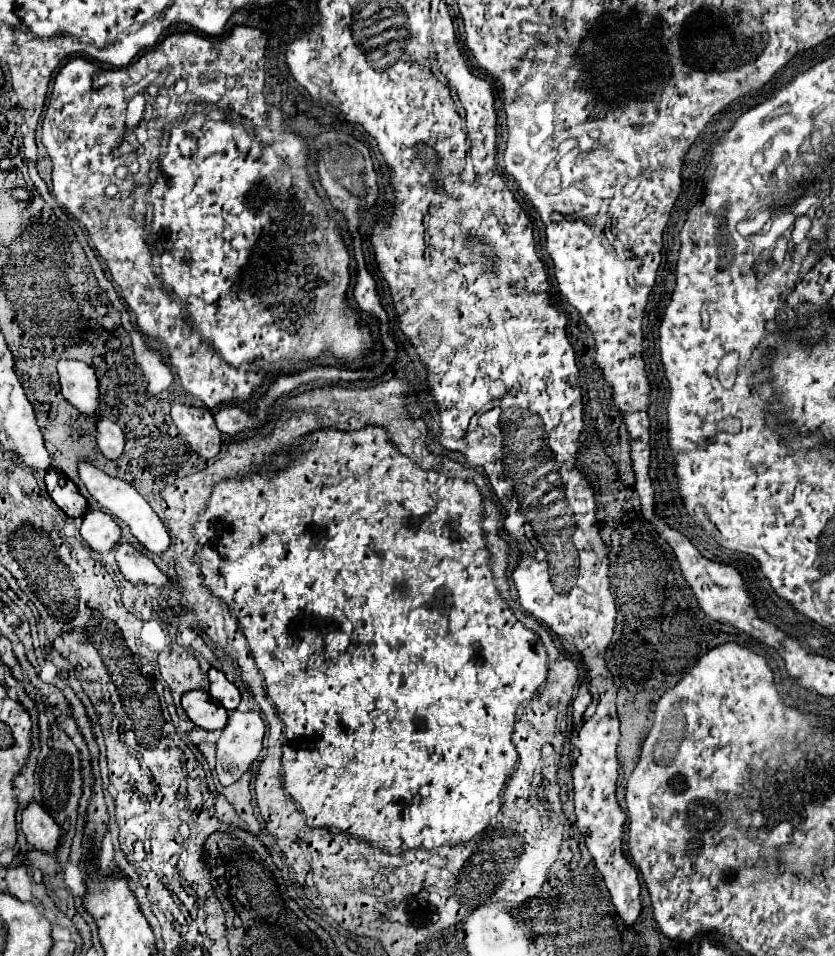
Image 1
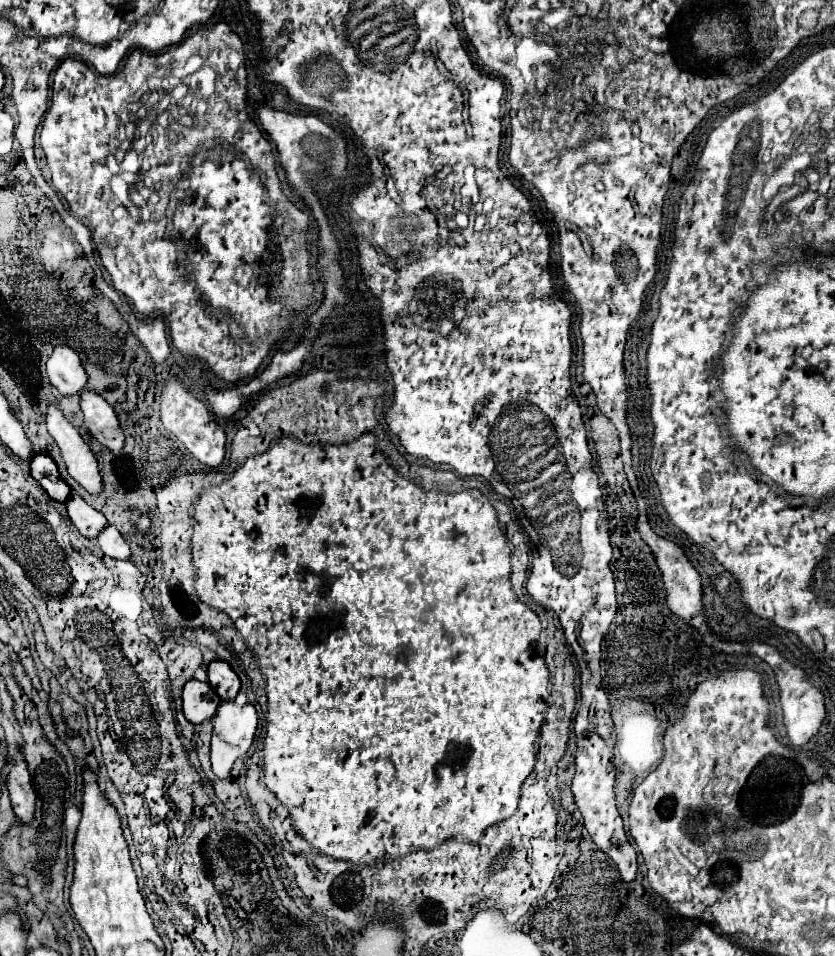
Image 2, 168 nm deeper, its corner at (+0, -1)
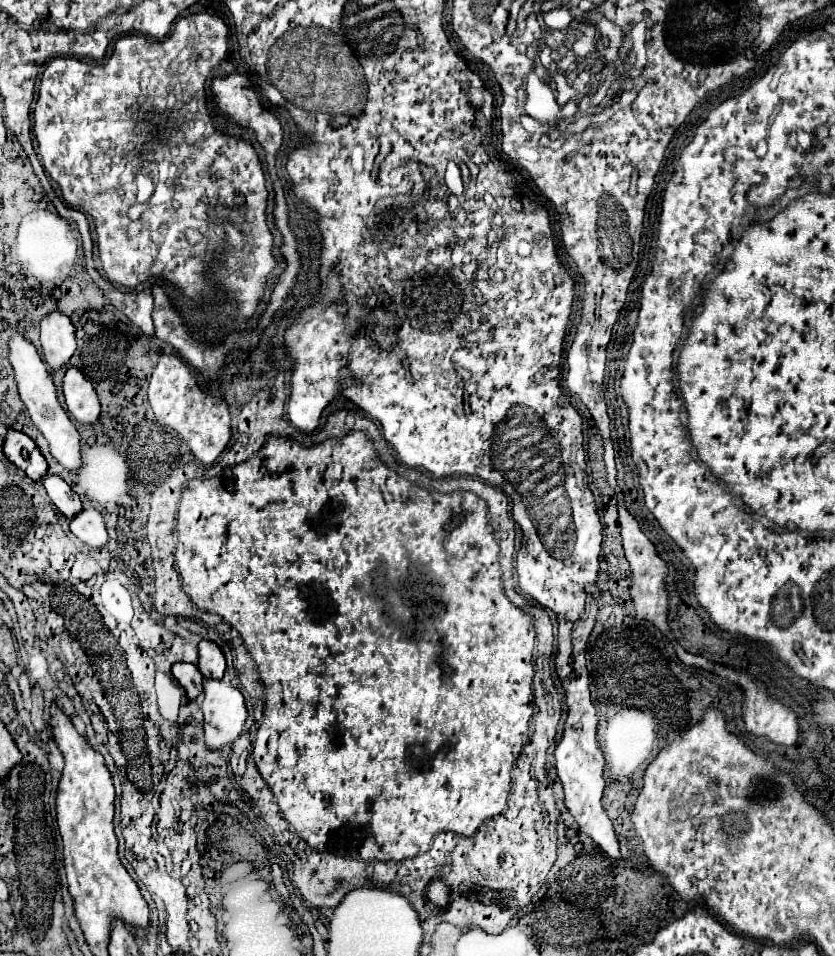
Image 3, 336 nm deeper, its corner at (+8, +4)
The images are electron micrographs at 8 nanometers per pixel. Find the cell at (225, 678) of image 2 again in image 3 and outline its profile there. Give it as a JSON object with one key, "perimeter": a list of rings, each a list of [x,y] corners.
{"perimeter":[[[202,639],[200,645],[200,659],[198,659],[198,669],[206,679],[222,679],[224,669],[226,669],[226,659],[220,651],[220,647],[214,641]]]}

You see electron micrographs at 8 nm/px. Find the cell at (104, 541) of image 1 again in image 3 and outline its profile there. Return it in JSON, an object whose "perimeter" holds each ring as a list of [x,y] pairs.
{"perimeter":[[[46,475],[42,477],[42,485],[46,487],[48,497],[52,499],[52,503],[60,509],[60,513],[64,513],[68,519],[72,515],[76,515],[76,511],[82,511],[82,503],[80,497],[72,491],[72,487],[60,477],[60,475]]]}

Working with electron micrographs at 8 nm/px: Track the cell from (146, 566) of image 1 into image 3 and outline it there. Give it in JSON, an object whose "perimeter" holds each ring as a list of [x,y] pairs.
{"perimeter":[[[82,509],[70,519],[70,531],[90,547],[102,547],[108,541],[104,519],[96,509]]]}

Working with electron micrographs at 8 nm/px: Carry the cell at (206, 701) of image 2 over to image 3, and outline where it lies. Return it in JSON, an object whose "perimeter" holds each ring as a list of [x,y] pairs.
{"perimeter":[[[186,661],[174,663],[172,665],[172,675],[184,687],[188,699],[196,699],[200,695],[202,675],[200,675],[200,671],[198,671],[198,667],[194,663],[186,663]]]}

